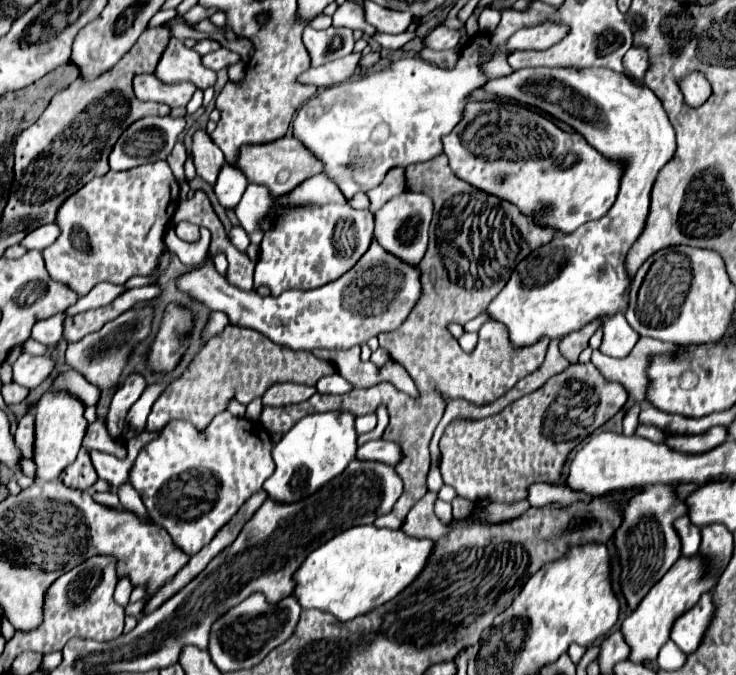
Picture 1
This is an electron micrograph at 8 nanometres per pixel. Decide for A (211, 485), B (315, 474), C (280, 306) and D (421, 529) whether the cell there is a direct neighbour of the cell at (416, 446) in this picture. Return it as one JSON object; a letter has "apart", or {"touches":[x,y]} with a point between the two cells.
{"A":{"touches":[264,426]},"B":{"touches":[322,412]},"C":{"touches":[413,305]},"D":{"touches":[409,510]}}

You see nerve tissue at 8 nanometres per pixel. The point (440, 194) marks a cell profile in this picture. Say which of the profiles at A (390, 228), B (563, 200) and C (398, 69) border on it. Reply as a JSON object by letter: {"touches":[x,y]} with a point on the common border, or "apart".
{"A":{"touches":[420,192]},"B":{"touches":[451,169]},"C":{"touches":[425,161]}}

